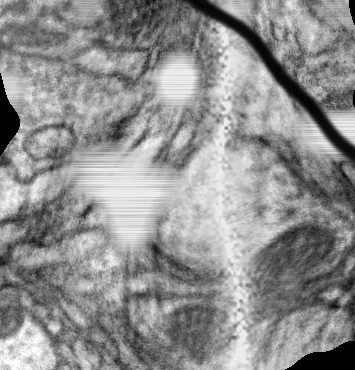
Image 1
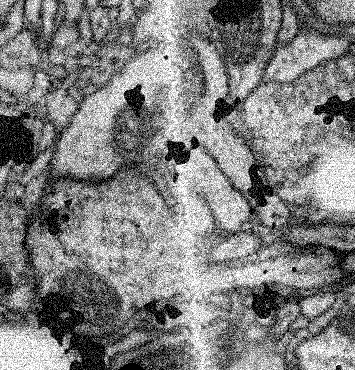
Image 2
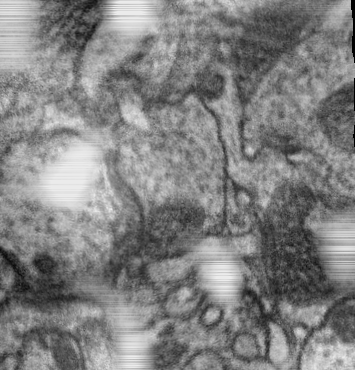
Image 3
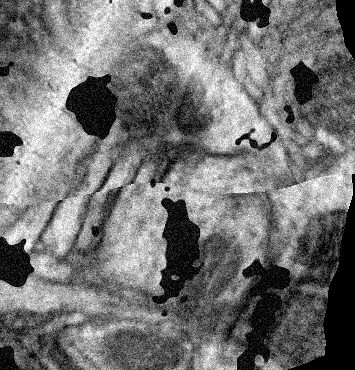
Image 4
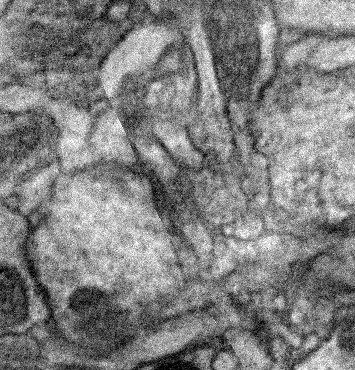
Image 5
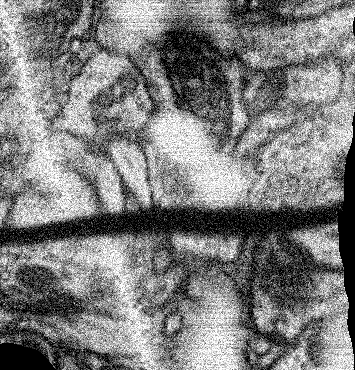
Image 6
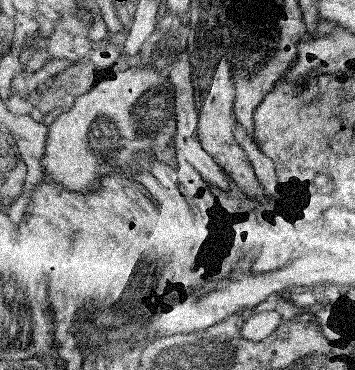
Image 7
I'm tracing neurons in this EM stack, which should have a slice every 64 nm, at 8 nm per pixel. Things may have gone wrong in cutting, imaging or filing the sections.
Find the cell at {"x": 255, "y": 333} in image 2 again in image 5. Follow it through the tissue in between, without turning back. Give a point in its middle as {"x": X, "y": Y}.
{"x": 278, "y": 348}

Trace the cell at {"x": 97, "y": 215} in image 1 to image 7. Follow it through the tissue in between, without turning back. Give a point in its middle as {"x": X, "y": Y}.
{"x": 274, "y": 255}

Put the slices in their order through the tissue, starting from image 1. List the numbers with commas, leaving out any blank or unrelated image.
1, 4, 2, 7, 5, 6, 3

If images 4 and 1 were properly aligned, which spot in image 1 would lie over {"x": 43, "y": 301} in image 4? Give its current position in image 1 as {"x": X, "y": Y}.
{"x": 105, "y": 257}

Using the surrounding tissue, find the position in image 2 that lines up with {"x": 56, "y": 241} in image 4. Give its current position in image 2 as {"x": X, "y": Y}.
{"x": 238, "y": 220}

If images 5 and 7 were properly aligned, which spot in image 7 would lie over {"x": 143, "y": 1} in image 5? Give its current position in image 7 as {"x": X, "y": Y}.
{"x": 135, "y": 46}

